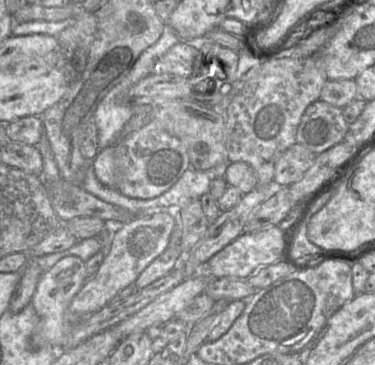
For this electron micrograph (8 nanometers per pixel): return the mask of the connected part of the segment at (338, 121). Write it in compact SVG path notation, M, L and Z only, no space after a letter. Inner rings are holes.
M318 99L305 109L301 117L296 143L318 155L342 142L348 129L342 108Z

